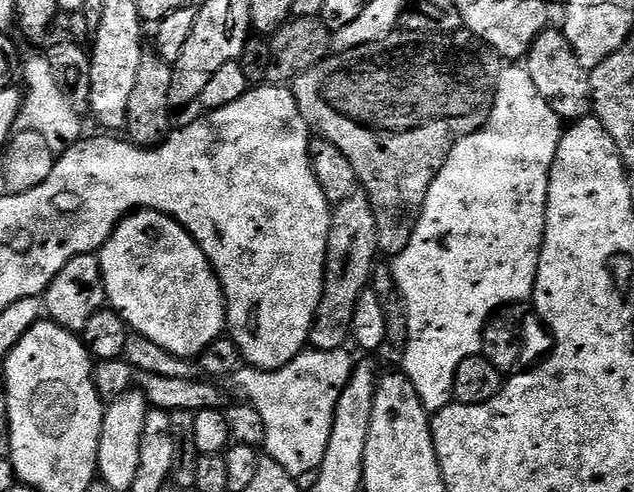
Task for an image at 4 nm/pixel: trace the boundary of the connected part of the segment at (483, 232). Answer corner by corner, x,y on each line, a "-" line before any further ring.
507,65
501,73
501,81
497,85
497,97
491,110
491,116
487,118
487,124
480,131
474,131
471,135
466,135
449,153
441,173
429,185
429,193
425,197
425,205
421,217
417,221
417,229
405,245
401,254
394,256
393,270
395,273
395,283
399,286
399,293
405,306
407,306
407,345
402,348
403,364
401,370
403,374
413,381
413,389
421,397
421,405
429,413
434,413
445,409
453,401
451,390
453,389
453,377
457,373
457,365
465,361
465,357
473,357
483,350
483,326
488,319
495,314
499,308
506,303
521,303
530,300
535,293
535,278
539,268
539,254
543,248
543,234
547,224
547,190
549,189
549,173
553,165
553,157
557,153
559,139
563,136
565,127
561,122
559,114
545,101
537,85
534,84
533,77
527,72
526,66

